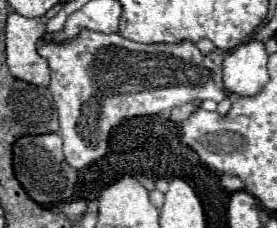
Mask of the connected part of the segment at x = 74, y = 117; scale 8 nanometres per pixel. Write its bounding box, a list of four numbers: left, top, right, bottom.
[38,30,228,170]

